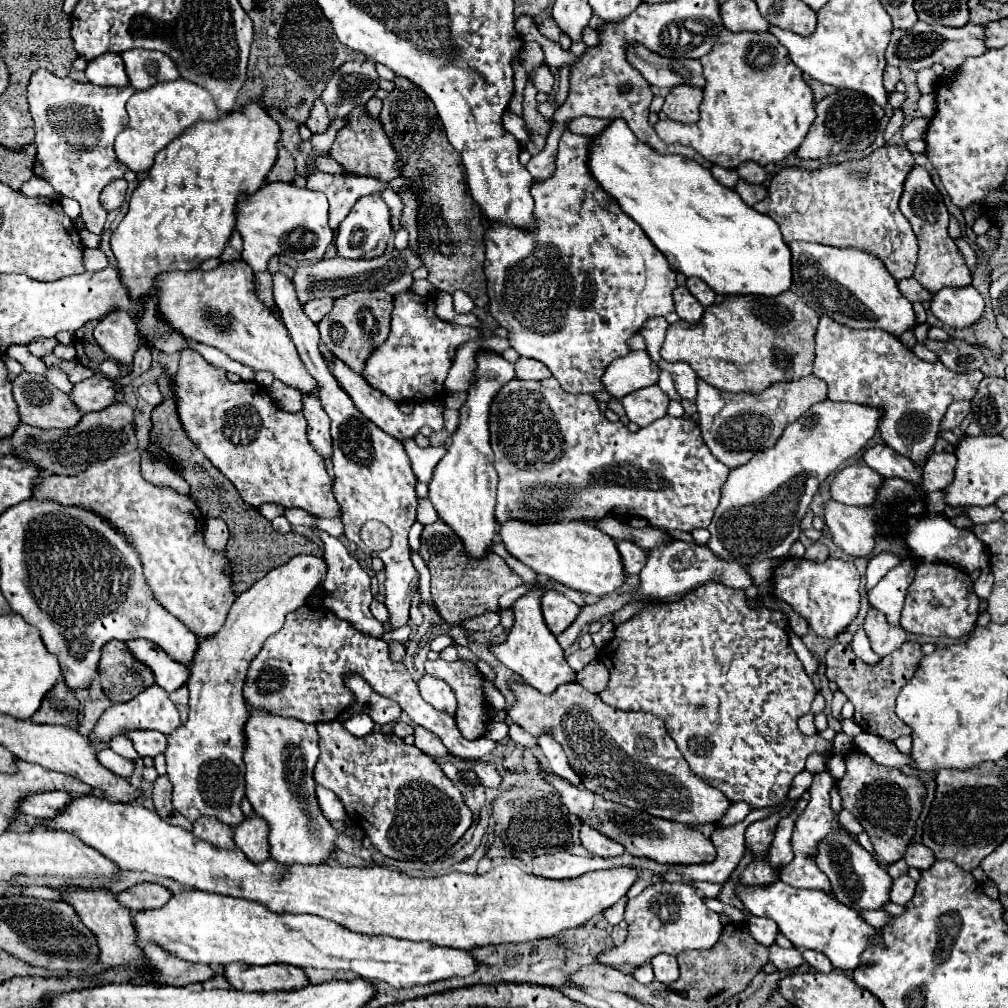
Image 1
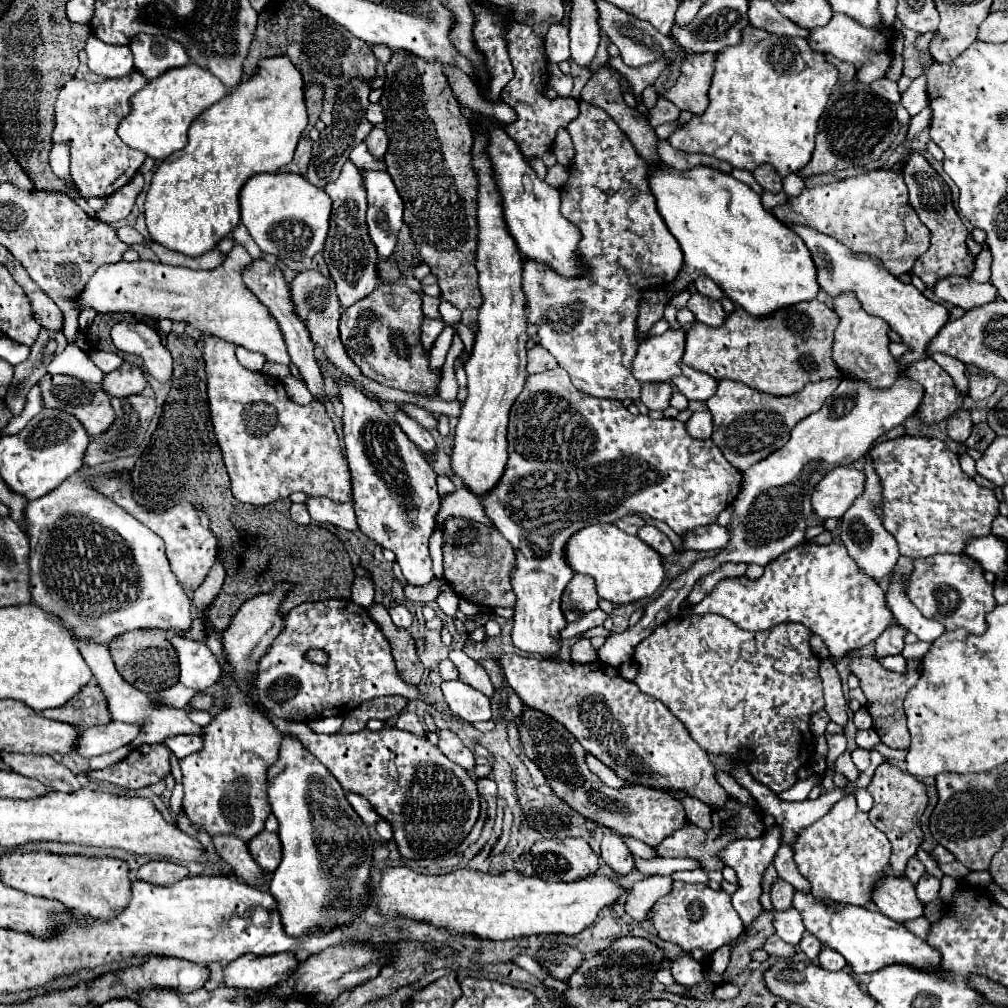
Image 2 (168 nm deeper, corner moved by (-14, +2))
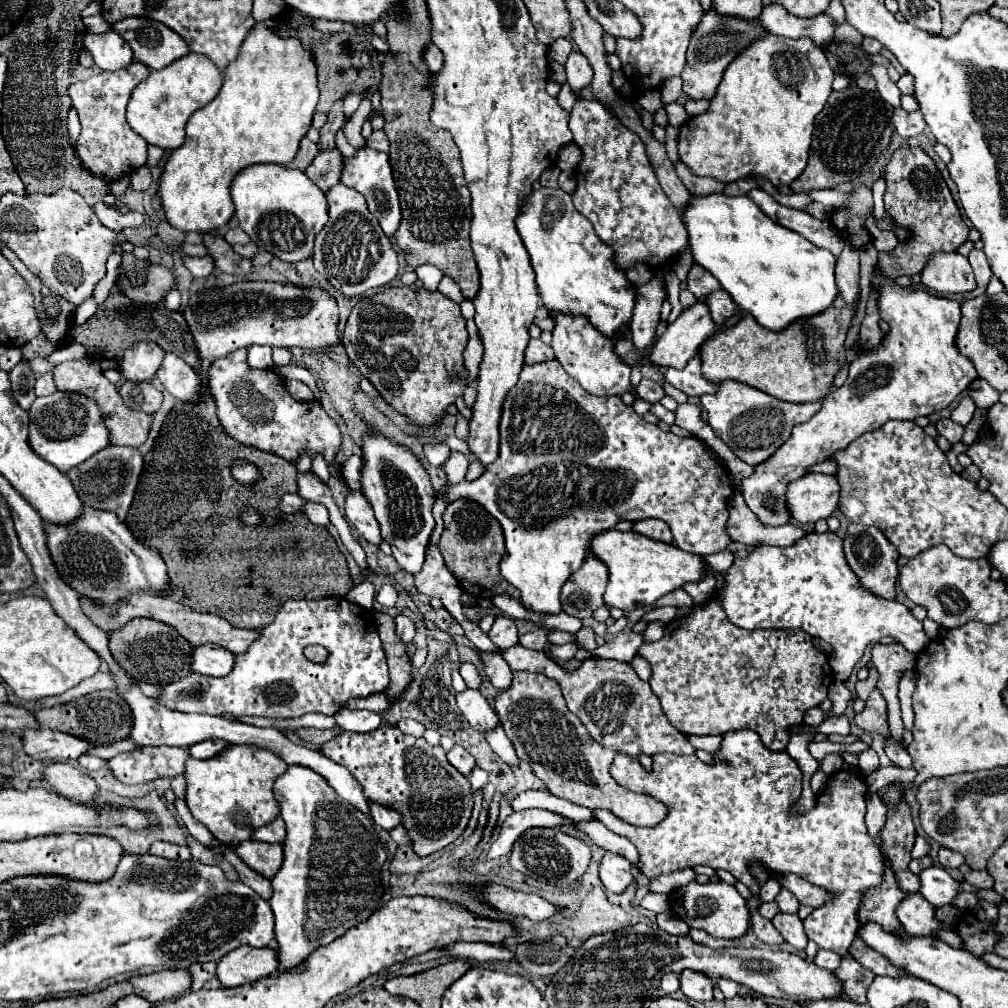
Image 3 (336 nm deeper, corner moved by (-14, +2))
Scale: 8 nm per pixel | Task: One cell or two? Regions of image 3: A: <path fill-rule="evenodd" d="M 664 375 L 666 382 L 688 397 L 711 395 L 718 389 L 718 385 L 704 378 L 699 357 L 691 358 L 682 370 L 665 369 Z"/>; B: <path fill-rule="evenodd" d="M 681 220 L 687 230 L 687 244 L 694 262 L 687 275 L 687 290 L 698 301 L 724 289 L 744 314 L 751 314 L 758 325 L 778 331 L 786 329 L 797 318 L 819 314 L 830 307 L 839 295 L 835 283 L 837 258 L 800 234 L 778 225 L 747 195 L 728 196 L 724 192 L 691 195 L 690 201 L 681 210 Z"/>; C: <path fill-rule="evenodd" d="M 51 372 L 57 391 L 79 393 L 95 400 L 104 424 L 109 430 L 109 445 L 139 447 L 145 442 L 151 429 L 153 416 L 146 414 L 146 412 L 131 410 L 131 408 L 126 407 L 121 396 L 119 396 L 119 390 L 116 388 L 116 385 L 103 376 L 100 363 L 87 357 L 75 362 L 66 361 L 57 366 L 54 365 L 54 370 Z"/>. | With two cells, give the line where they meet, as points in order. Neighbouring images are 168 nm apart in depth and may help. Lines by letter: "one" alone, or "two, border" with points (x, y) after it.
A: one
B: two, border (694, 265), (700, 265), (704, 268), (718, 282), (721, 288)
C: one

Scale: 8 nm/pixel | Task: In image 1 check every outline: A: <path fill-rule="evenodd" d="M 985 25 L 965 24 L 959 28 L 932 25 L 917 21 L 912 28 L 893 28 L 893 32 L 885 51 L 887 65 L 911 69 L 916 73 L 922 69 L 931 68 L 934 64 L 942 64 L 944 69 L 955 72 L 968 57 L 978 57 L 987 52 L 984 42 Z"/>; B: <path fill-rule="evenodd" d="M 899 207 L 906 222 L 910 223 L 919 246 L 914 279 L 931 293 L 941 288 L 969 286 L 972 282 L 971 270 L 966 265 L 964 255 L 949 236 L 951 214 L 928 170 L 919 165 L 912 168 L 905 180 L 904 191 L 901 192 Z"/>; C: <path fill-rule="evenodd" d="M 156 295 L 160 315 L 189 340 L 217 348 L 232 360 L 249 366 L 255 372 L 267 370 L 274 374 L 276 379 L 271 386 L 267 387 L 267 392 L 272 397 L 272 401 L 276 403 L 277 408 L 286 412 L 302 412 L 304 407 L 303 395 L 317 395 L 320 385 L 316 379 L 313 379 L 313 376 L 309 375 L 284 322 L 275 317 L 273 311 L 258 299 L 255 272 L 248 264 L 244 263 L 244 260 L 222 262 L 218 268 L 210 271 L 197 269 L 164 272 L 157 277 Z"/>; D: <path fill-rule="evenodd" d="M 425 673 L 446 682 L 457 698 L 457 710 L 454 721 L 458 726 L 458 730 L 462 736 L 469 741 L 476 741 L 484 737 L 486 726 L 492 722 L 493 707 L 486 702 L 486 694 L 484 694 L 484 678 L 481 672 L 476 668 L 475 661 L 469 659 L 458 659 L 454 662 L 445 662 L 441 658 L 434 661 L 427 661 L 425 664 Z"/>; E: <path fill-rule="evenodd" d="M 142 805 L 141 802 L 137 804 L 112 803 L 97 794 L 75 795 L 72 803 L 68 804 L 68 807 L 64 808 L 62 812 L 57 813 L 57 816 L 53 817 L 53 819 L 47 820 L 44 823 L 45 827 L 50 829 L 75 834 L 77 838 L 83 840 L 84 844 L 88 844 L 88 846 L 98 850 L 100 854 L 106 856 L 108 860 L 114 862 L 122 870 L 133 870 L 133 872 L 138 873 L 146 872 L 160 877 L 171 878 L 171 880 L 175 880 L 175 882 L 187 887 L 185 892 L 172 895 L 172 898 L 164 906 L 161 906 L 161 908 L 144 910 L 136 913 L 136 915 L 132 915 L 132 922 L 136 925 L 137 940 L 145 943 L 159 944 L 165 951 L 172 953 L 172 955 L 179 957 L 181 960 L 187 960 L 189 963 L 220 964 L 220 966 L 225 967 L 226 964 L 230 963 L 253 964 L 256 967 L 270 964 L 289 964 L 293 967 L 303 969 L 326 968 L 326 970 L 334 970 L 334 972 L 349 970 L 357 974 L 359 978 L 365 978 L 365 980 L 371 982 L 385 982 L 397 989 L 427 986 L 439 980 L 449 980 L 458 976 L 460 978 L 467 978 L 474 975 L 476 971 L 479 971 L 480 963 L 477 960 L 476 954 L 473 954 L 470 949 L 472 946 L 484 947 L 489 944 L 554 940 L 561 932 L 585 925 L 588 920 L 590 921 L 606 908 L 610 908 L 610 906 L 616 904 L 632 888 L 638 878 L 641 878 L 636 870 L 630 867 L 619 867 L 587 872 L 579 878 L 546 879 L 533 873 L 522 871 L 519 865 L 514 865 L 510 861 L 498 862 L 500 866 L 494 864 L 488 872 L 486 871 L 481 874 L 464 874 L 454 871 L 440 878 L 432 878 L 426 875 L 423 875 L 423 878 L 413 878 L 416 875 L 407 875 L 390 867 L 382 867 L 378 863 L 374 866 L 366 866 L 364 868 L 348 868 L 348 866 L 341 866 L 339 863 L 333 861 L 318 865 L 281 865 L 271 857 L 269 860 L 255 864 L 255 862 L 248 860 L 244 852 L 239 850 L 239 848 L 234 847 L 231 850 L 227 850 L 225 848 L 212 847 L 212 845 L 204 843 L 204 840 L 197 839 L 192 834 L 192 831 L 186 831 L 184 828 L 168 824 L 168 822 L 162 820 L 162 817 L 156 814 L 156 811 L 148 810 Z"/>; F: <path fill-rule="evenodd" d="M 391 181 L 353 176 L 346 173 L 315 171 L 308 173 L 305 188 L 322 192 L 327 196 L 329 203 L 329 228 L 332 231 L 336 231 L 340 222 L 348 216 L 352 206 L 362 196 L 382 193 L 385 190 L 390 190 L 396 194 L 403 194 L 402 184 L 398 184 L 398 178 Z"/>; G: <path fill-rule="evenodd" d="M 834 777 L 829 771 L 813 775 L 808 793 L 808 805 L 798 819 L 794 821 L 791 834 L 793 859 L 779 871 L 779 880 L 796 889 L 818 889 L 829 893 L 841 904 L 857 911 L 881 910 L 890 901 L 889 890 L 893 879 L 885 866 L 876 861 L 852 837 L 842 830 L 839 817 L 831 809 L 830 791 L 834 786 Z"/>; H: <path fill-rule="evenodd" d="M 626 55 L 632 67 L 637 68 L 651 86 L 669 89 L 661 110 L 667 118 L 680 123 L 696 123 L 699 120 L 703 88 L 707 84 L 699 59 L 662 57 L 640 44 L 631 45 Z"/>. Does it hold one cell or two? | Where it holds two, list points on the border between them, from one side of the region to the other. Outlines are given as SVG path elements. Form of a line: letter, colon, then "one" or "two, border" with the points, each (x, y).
A: one
B: one
C: two, border (276, 379), (295, 387), (302, 395)
D: one
E: two, border (187, 889), (255, 900), (276, 913), (319, 915), (365, 935), (427, 940), (470, 951)
F: one
G: two, border (841, 830), (829, 832), (817, 844), (814, 856), (816, 867), (830, 884), (830, 893)
H: two, border (669, 89), (675, 85), (688, 84), (699, 87), (702, 90)

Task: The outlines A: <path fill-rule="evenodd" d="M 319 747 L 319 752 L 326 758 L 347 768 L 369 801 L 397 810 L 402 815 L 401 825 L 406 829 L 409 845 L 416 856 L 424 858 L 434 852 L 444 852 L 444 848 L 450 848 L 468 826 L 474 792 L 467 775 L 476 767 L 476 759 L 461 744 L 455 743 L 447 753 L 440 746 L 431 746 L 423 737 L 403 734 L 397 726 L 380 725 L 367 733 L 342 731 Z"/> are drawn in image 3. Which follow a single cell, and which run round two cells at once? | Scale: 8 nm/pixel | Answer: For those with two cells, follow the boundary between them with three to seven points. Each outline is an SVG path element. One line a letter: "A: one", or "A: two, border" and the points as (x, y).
A: two, border (447, 753), (447, 759), (466, 775)

